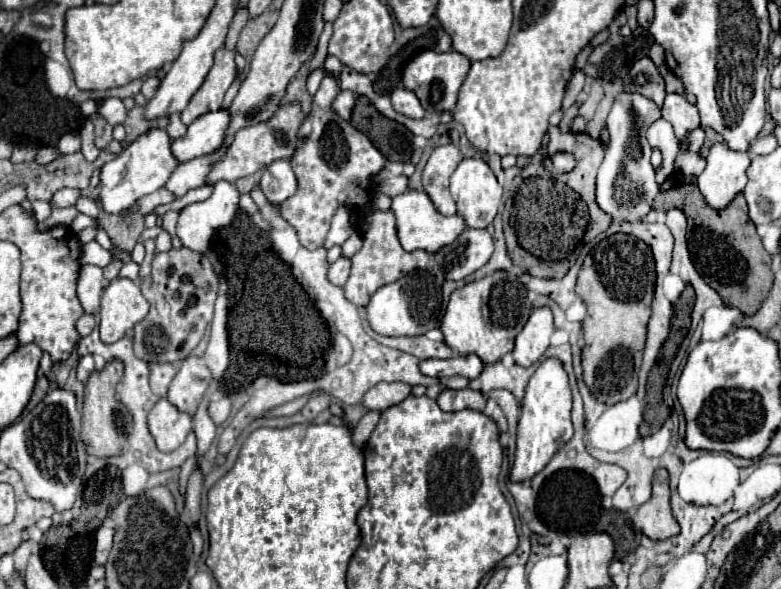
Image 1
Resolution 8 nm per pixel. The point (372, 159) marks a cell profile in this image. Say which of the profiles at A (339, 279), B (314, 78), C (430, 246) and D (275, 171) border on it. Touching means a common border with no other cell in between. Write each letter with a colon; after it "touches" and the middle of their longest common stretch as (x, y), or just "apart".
A: touches (349, 273)
B: touches (319, 86)
C: touches (398, 237)
D: touches (296, 182)

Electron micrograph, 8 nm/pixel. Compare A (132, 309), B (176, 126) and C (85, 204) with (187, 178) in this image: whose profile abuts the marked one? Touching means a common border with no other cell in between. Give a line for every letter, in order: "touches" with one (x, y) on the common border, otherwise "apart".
A: apart
B: apart
C: apart

